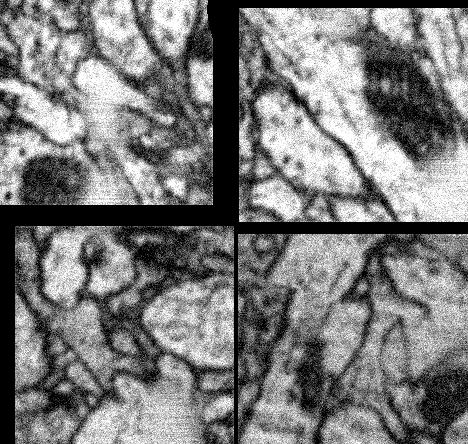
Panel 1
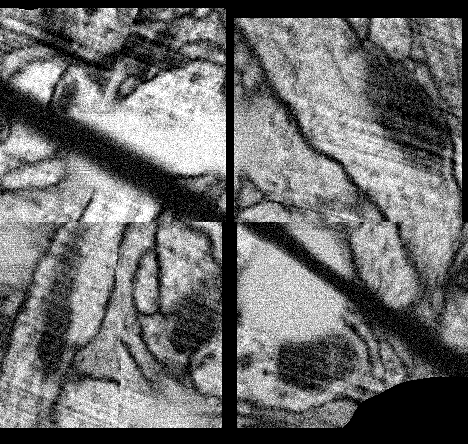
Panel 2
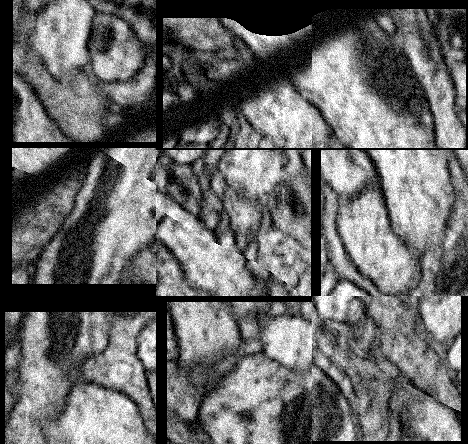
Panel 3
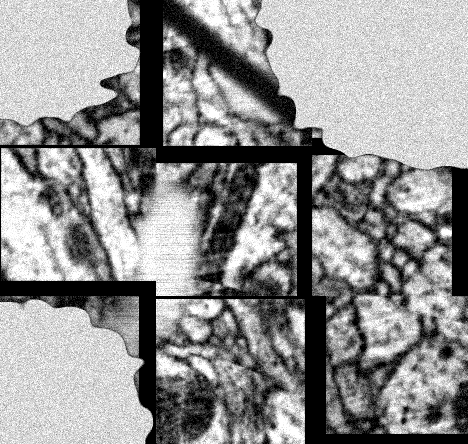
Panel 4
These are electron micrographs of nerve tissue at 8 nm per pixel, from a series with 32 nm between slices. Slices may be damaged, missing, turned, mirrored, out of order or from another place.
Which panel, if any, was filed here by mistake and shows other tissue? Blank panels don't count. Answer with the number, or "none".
none

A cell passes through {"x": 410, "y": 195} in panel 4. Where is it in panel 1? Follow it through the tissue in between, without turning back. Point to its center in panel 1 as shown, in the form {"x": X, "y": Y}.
{"x": 277, "y": 196}

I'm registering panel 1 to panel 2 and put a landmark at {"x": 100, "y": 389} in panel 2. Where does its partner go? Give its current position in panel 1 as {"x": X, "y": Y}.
{"x": 358, "y": 416}

